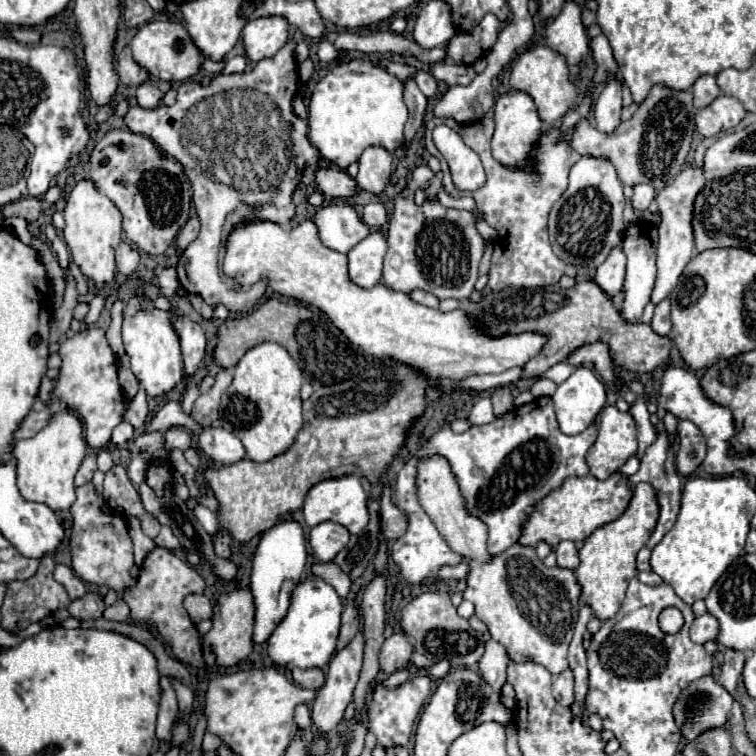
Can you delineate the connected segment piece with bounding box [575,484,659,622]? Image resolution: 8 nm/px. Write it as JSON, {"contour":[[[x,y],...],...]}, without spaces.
{"contour":[[[637,484],[633,488],[633,498],[629,508],[613,522],[597,528],[579,550],[581,564],[577,566],[577,582],[581,586],[581,604],[587,604],[601,622],[609,620],[621,608],[625,598],[627,584],[633,576],[637,576],[635,556],[639,548],[643,548],[653,534],[653,528],[659,518],[659,504],[655,498],[655,490],[649,484]]]}

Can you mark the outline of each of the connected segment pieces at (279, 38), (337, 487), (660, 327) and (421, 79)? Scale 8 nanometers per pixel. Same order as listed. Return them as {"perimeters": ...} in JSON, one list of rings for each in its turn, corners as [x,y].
{"perimeters":[[[[257,18],[243,28],[243,48],[251,62],[273,58],[289,40],[289,24],[285,18]]],[[[357,476],[323,480],[309,490],[309,494],[305,498],[305,504],[303,504],[303,516],[305,516],[307,526],[311,526],[311,528],[325,522],[325,520],[331,520],[331,522],[337,522],[337,524],[345,526],[349,530],[349,534],[359,534],[369,522],[367,492],[363,490]]],[[[663,300],[661,304],[655,306],[655,314],[653,314],[653,322],[651,322],[651,328],[661,334],[661,336],[669,336],[671,332],[671,308],[669,308],[669,300]]],[[[419,70],[419,72],[415,74],[415,82],[417,82],[417,86],[421,88],[421,92],[427,94],[429,98],[435,98],[435,96],[439,94],[437,82],[435,82],[435,78],[433,78],[427,70]]]]}

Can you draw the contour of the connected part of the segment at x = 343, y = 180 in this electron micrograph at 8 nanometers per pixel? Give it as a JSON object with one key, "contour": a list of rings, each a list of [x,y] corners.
{"contour":[[[333,168],[317,170],[317,188],[333,198],[351,198],[359,194],[357,182],[343,170],[333,170]]]}

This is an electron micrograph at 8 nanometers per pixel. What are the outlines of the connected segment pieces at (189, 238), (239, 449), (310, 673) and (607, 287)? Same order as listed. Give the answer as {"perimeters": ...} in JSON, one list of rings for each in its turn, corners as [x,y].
{"perimeters":[[[[191,218],[181,230],[179,230],[179,238],[177,238],[177,248],[185,250],[199,234],[199,220],[197,218]]],[[[205,428],[199,434],[199,448],[219,464],[235,464],[247,458],[241,440],[223,428]]],[[[293,668],[291,670],[293,680],[299,686],[305,686],[309,690],[319,690],[325,684],[325,674],[319,668],[309,668],[309,670],[301,670],[301,668]]],[[[613,248],[611,254],[607,256],[607,260],[597,268],[593,282],[597,286],[601,286],[601,290],[607,296],[615,296],[621,292],[623,288],[623,278],[625,278],[625,254],[621,252],[621,248]]]]}

